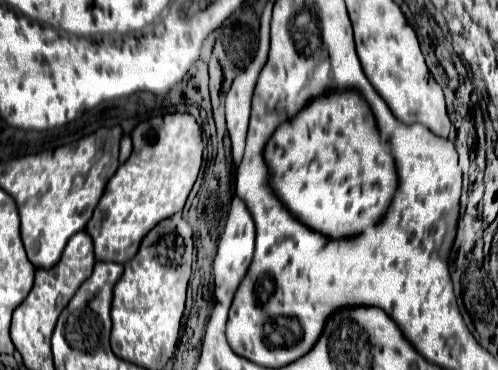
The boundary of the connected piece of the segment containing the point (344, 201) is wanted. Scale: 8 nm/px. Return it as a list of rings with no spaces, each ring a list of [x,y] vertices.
[[[334,92],[308,104],[298,116],[284,122],[274,132],[264,150],[264,156],[272,172],[274,192],[280,196],[286,208],[298,216],[300,222],[330,238],[354,236],[378,224],[396,192],[392,154],[378,136],[370,108],[356,92]]]

